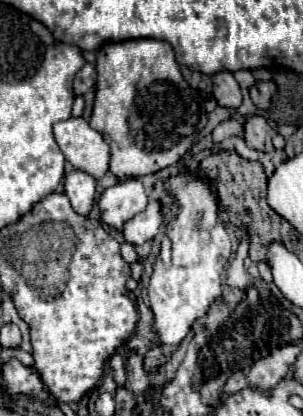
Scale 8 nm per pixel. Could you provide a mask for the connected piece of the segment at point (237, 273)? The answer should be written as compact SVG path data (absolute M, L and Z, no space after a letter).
M249 231L245 233L245 237L241 241L235 259L227 267L227 279L225 279L225 283L229 287L239 287L239 291L247 291L251 287L251 283L253 283L251 275L243 267L243 259L247 257L247 251L249 251Z

